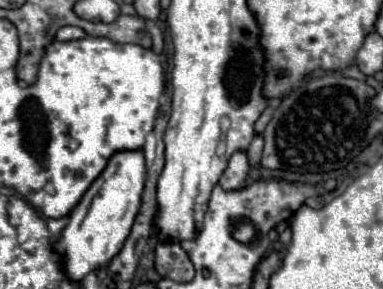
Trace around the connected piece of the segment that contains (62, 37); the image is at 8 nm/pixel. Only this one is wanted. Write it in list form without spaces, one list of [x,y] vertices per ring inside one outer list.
[[[62,27],[56,33],[58,41],[72,41],[72,39],[84,39],[86,33],[80,27]]]

